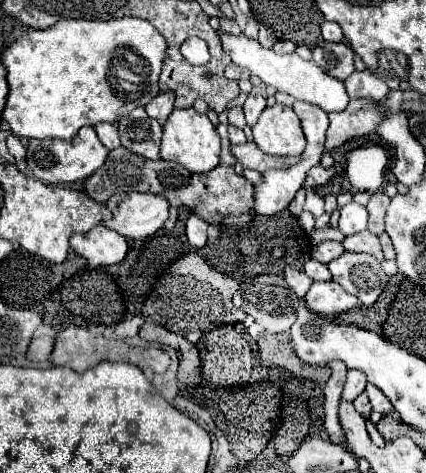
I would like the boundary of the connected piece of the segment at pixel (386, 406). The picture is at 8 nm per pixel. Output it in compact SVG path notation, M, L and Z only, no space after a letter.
M368 384L368 386L366 386L366 394L368 394L368 398L370 398L372 410L376 410L376 412L380 412L380 414L390 414L390 412L392 412L390 400L388 400L374 384Z

